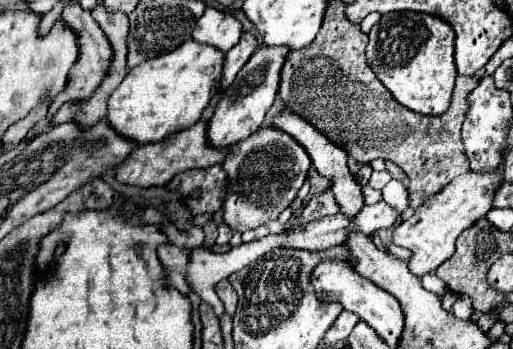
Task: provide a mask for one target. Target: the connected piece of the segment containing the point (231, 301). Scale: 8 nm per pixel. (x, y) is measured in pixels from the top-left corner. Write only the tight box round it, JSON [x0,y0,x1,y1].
[215,278,237,316]

